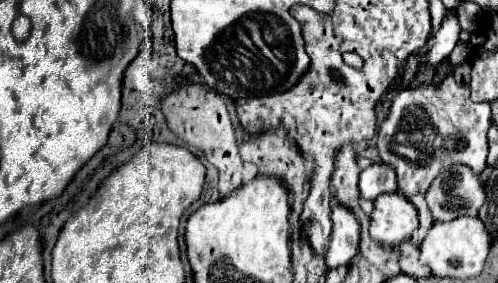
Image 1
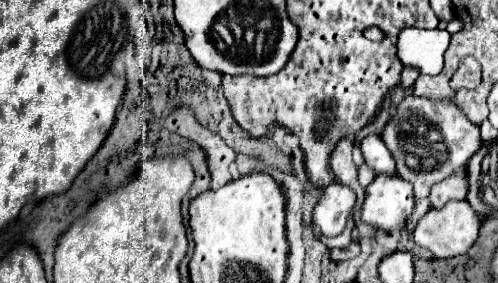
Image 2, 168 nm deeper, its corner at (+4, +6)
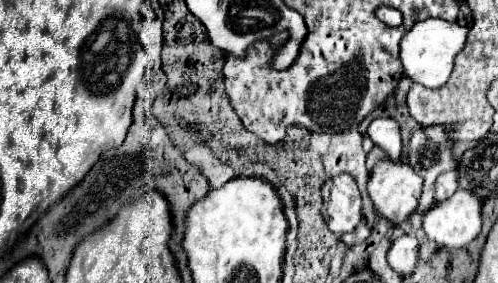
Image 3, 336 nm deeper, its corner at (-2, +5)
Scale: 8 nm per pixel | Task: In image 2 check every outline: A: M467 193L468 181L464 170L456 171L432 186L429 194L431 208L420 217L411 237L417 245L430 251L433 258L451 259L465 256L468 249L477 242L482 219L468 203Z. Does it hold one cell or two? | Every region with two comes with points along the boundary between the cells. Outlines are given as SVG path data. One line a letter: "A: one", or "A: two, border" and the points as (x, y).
A: two, border (465, 199), (449, 199), (441, 207), (431, 207)

